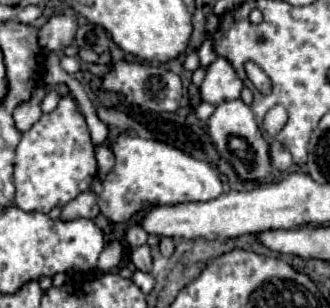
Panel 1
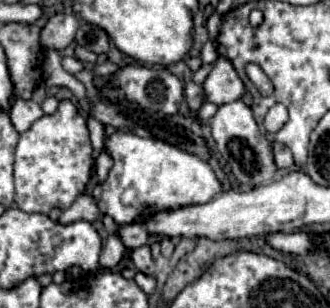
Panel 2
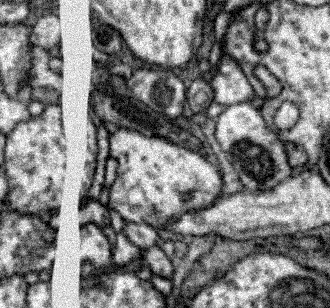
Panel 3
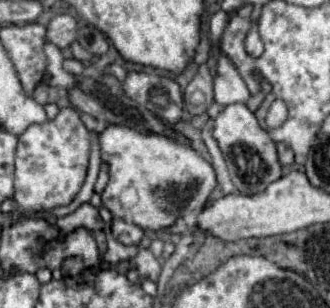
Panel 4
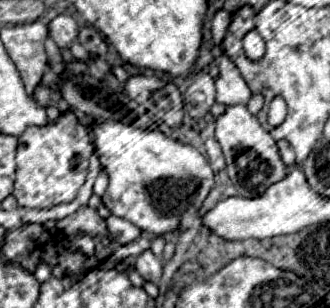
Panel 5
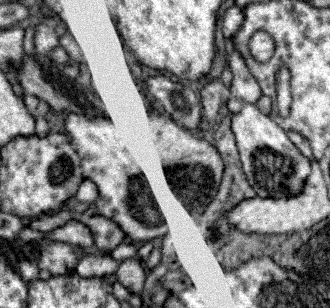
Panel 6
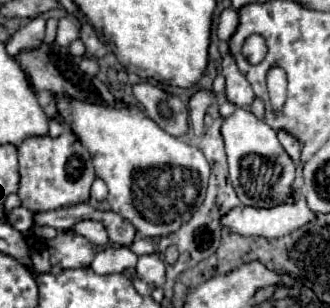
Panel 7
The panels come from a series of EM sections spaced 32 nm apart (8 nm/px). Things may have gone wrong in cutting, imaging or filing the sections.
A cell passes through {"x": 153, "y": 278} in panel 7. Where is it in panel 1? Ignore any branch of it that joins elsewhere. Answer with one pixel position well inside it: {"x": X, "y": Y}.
{"x": 141, "y": 256}

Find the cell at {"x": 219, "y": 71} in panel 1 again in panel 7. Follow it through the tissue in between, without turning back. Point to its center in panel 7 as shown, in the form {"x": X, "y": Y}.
{"x": 239, "y": 90}

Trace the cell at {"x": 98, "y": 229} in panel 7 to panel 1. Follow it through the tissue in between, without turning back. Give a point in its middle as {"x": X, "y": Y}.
{"x": 85, "y": 206}

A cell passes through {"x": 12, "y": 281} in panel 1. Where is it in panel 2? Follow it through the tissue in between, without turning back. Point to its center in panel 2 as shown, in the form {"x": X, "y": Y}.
{"x": 21, "y": 246}

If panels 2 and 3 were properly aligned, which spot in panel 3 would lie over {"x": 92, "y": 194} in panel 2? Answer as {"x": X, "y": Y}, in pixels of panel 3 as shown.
{"x": 100, "y": 194}

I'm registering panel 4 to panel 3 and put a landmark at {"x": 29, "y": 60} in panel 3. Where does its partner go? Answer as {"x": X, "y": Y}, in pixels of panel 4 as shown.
{"x": 42, "y": 60}

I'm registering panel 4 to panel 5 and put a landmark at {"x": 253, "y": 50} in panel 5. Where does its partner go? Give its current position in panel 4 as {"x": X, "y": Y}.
{"x": 253, "y": 50}

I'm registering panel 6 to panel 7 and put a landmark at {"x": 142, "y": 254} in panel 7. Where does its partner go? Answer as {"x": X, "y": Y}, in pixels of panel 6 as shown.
{"x": 124, "y": 260}

